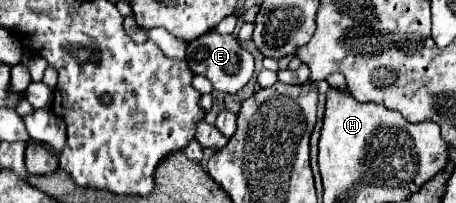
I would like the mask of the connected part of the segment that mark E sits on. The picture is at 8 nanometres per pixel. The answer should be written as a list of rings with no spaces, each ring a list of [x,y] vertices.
[[[209,32],[209,34],[193,40],[187,46],[185,62],[189,64],[189,68],[195,74],[201,74],[201,76],[209,78],[215,90],[225,92],[225,94],[241,92],[253,76],[253,56],[247,50],[243,50],[243,46],[239,44],[239,40],[233,34],[223,36],[219,32]]]

